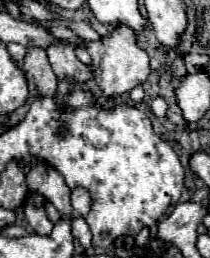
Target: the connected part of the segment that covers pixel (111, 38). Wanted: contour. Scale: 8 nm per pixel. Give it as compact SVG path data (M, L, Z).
M120 23L116 25L108 35L104 35L102 39L98 41L88 41L88 39L82 39L78 37L74 31L66 29L66 27L56 27L52 29L58 37L62 39L68 39L74 47L80 47L84 45L92 57L92 65L94 65L94 71L96 73L104 73L104 75L94 75L96 77L96 83L102 87L104 95L106 97L116 97L116 95L122 95L122 93L128 93L132 87L144 83L150 75L150 59L148 59L148 53L138 45L138 39L136 39L136 31L130 29L128 25Z

